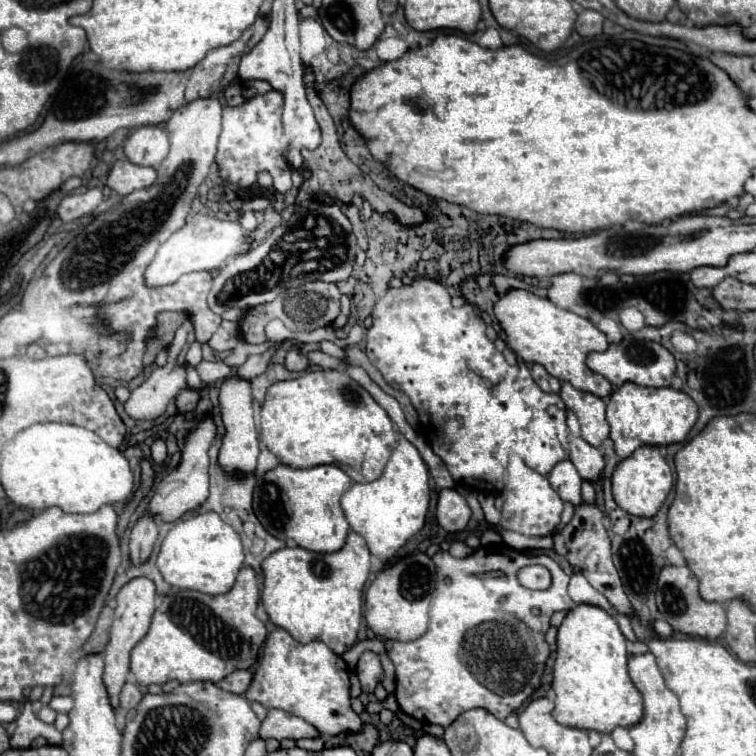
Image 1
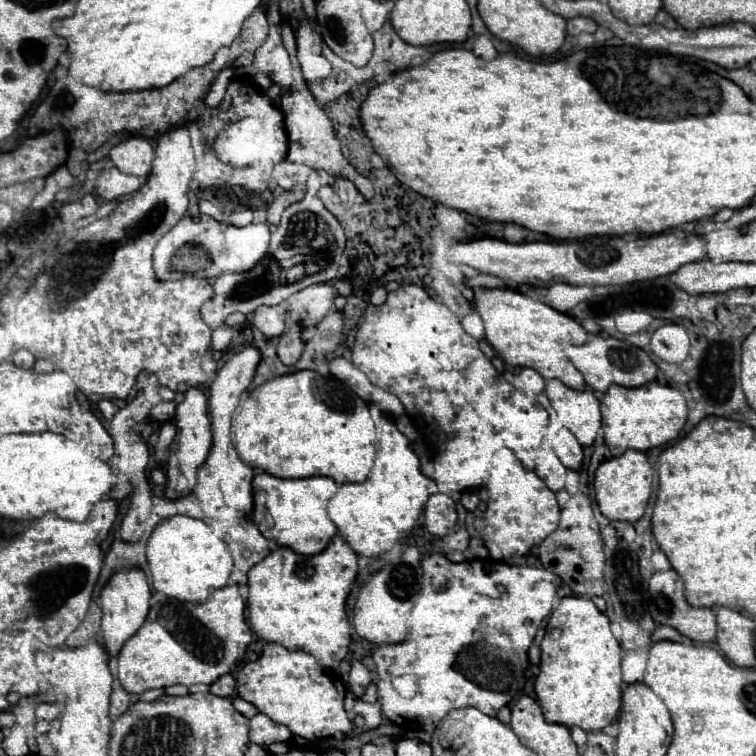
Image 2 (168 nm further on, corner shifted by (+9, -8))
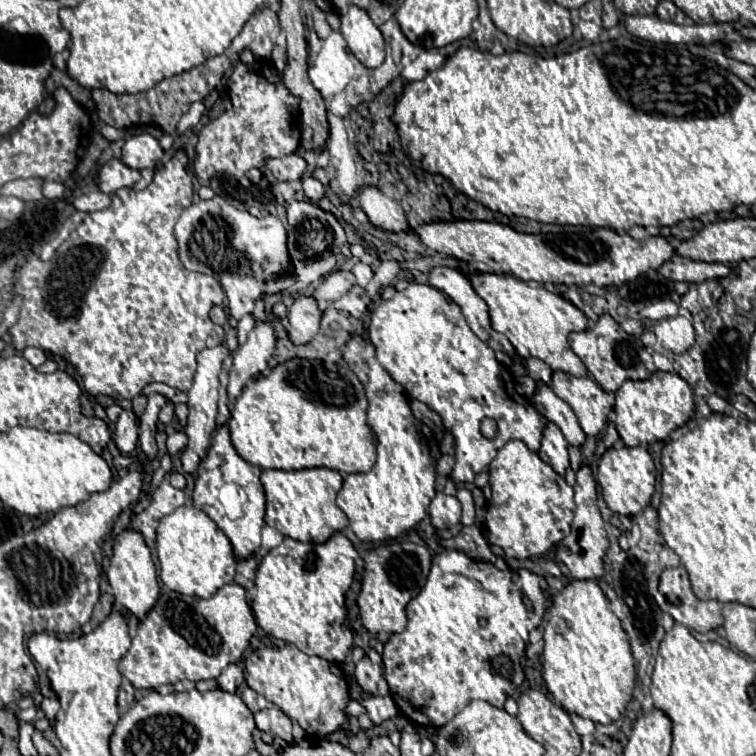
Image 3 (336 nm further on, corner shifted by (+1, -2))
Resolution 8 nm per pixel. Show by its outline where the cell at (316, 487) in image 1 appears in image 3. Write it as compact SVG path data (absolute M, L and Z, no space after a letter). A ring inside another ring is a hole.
M312 467L296 471L268 469L260 475L266 491L266 523L282 535L306 543L324 543L332 533L348 525L344 511L336 505L336 493L342 487L342 475L334 469Z

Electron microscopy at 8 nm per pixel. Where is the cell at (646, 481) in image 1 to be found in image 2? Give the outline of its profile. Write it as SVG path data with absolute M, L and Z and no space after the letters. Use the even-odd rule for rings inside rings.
M626 449L626 453L622 453L620 457L604 461L598 467L596 481L594 481L596 501L598 501L600 511L610 519L628 521L628 523L642 519L652 497L652 477L654 477L652 465L642 451Z

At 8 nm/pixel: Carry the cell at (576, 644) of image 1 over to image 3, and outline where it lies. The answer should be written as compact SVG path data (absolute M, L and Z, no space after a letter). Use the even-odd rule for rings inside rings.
M570 581L548 605L548 621L544 625L544 651L542 651L543 679L554 701L568 713L576 713L594 723L618 721L628 701L632 699L636 683L636 667L630 651L628 635L624 633L620 619L612 613L608 599L596 581Z

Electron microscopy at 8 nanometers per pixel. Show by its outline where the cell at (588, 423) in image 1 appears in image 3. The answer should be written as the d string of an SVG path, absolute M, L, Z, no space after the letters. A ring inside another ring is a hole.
M554 371L552 391L574 409L586 435L598 435L604 429L608 413L614 407L614 397L602 391L600 385L588 375L574 377L570 373Z

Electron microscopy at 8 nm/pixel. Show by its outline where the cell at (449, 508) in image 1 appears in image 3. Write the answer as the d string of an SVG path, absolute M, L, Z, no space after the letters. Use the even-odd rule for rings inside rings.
M436 493L436 497L430 503L430 521L436 529L450 529L460 523L460 501L446 493Z

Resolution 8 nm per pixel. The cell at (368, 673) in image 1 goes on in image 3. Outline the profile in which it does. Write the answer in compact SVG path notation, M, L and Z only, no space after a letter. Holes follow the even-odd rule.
M364 657L358 665L358 671L356 671L356 681L362 685L362 687L368 687L366 691L368 693L376 693L376 683L380 679L380 671L376 671L376 665L368 661L368 657Z

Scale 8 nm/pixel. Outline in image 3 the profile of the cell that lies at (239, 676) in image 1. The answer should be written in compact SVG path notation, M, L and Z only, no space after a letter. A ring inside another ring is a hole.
M236 663L228 665L218 677L218 685L228 693L238 693L240 687L244 687L244 669Z

